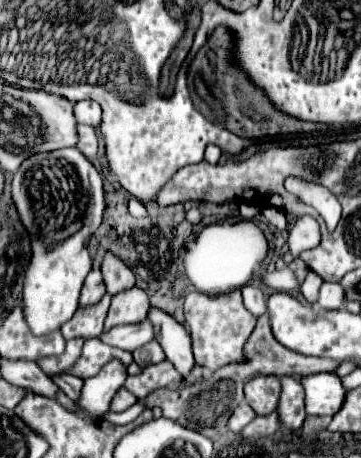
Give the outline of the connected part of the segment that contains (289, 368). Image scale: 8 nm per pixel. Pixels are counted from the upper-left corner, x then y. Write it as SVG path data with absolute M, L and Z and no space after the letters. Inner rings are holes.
M263 314L257 318L257 326L243 348L243 360L239 364L227 364L227 366L215 370L209 378L205 378L199 384L191 384L185 388L153 390L147 398L139 400L139 404L149 410L161 408L165 418L169 418L185 428L191 428L195 432L201 432L207 438L215 438L223 430L227 430L227 422L229 422L229 416L233 414L233 408L237 408L243 402L243 386L249 380L253 380L255 376L271 376L271 374L279 376L279 378L281 376L297 376L297 374L309 376L309 374L317 374L317 372L331 372L337 368L337 364L339 362L335 362L335 360L297 354L297 352L281 346L275 340L275 336L271 334L269 316Z

